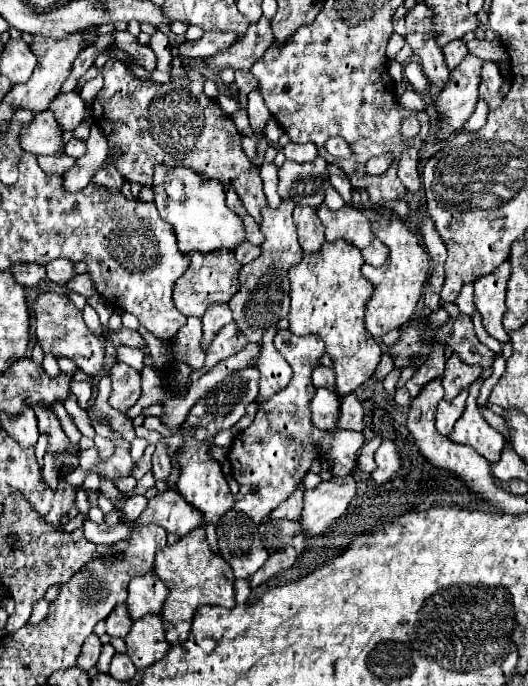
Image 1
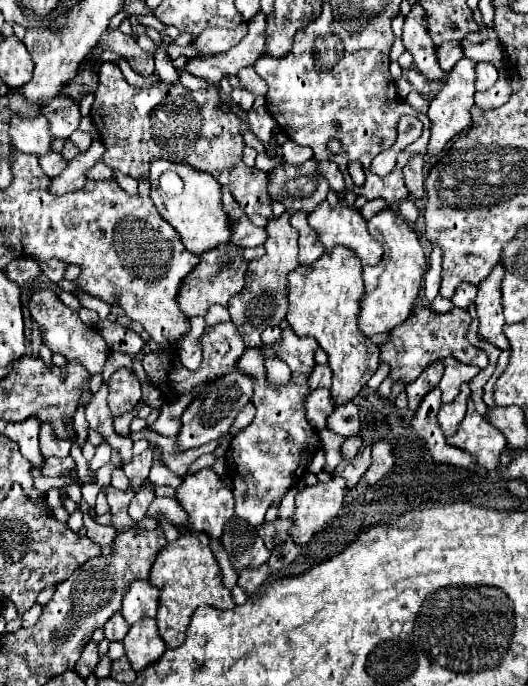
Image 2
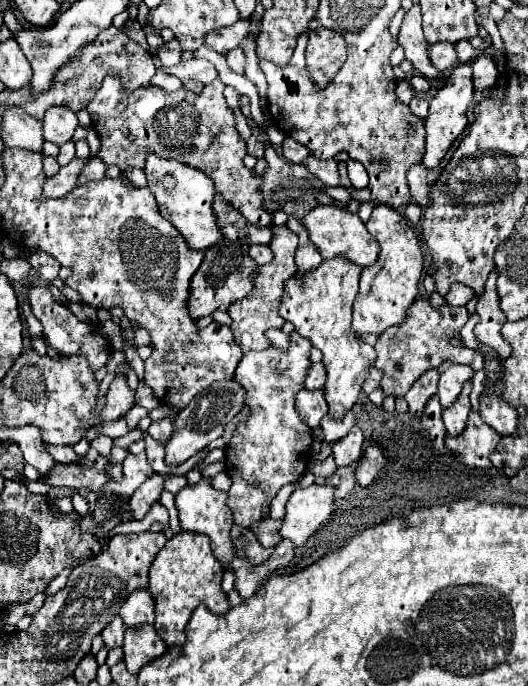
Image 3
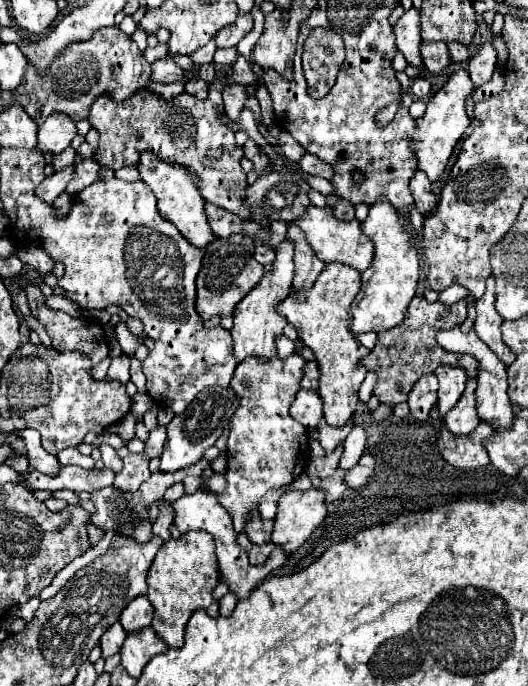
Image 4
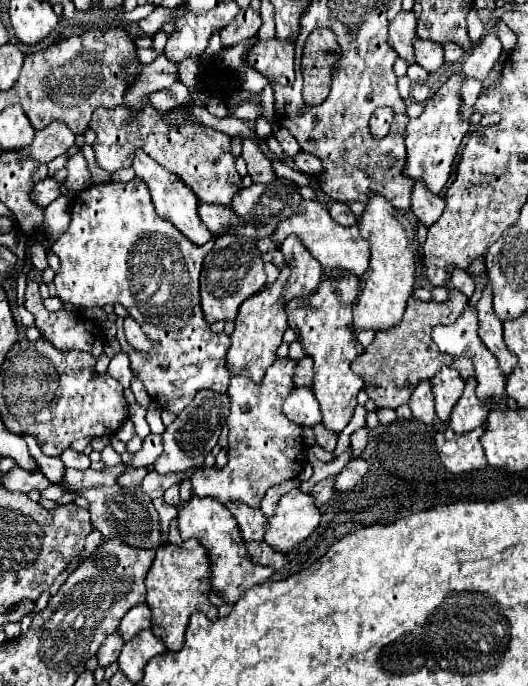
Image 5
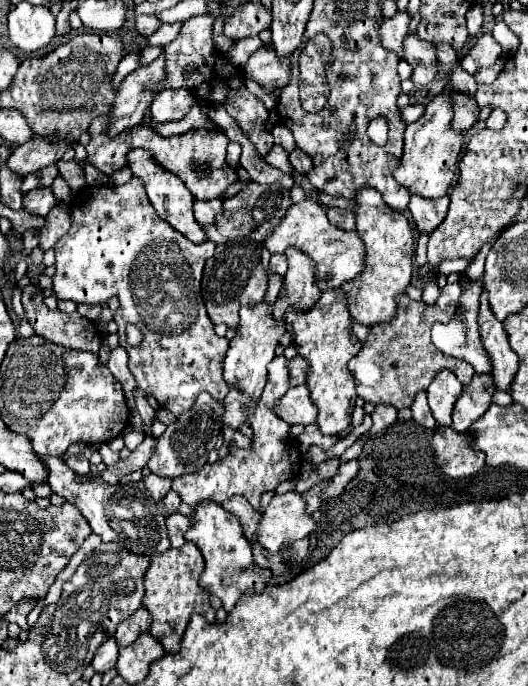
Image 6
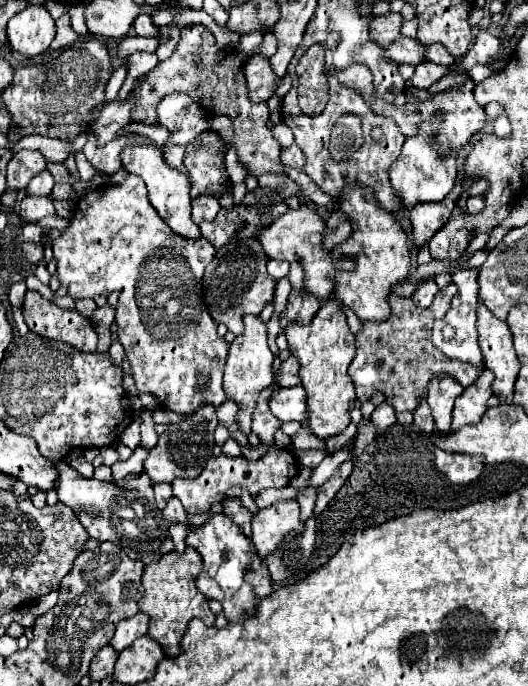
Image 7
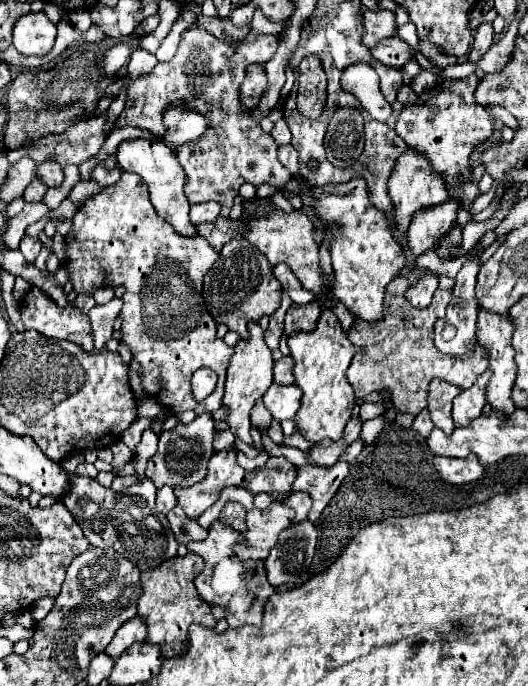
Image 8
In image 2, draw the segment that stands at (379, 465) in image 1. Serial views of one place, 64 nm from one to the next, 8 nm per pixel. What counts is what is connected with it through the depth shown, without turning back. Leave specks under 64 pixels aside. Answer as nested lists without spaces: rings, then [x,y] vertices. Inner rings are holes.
[[[378,440],[372,446],[372,464],[368,468],[368,472],[364,474],[368,484],[376,484],[382,478],[386,478],[396,466],[394,454],[392,454],[392,446],[386,440]]]

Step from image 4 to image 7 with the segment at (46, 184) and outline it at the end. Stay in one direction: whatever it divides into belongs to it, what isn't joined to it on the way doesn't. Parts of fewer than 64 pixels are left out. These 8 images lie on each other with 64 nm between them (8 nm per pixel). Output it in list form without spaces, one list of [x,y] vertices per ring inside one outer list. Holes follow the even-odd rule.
[[[26,196],[22,202],[20,202],[20,214],[26,222],[36,222],[44,216],[54,216],[56,210],[54,210],[54,202],[50,196]]]

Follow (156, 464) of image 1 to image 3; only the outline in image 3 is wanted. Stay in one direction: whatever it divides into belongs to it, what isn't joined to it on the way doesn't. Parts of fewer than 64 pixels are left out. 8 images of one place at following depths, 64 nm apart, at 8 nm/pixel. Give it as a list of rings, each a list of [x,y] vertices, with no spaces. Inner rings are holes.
[[[164,474],[164,488],[170,490],[172,494],[176,494],[180,488],[184,488],[188,482],[186,482],[186,476],[176,476],[176,474]]]

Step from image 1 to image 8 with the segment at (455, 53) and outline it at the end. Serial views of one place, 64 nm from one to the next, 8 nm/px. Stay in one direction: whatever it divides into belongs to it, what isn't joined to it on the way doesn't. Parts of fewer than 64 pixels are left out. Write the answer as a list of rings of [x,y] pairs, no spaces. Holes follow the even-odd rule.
[[[386,38],[378,46],[372,48],[372,56],[388,66],[404,66],[408,60],[414,58],[408,44],[402,38]]]

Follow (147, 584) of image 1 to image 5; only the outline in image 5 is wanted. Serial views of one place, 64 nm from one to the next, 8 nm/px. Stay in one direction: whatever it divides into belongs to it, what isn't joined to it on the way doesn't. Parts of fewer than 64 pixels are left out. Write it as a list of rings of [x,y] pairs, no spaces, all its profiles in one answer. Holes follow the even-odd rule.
[[[136,604],[134,608],[130,608],[126,614],[124,614],[124,618],[122,618],[122,622],[120,622],[120,636],[124,638],[124,640],[130,640],[132,636],[136,636],[140,630],[144,630],[144,628],[150,628],[150,616],[152,612],[150,612],[150,608],[148,608],[148,604]]]

